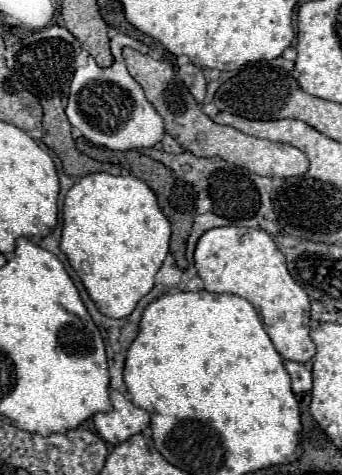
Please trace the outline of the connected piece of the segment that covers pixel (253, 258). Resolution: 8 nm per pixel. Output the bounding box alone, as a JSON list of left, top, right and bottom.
[195,227,315,363]

